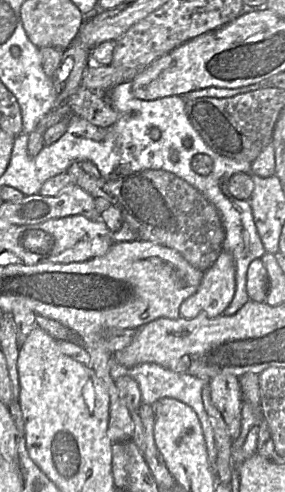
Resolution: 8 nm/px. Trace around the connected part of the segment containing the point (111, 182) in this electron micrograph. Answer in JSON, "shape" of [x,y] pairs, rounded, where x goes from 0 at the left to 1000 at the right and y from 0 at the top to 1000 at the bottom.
{"shape":[[[260,329],[232,352],[260,376],[411,419],[435,453],[470,470],[484,488],[596,502],[712,553],[782,508],[789,465],[758,421],[702,388],[596,350],[512,343],[393,364],[340,362],[291,346],[277,329]]]}

